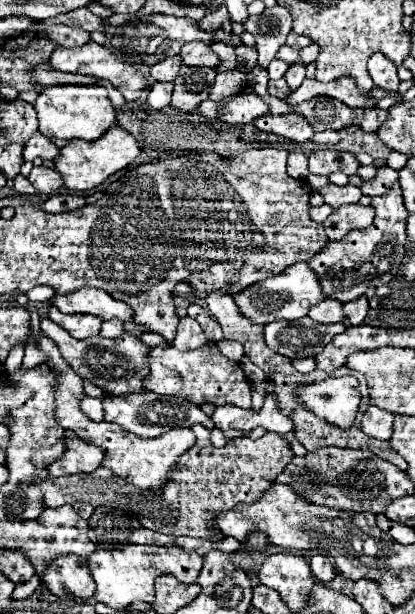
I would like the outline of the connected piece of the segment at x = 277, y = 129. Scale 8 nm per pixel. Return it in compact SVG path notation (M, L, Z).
M271 113L261 115L261 119L255 119L255 125L261 131L283 135L283 137L297 141L297 143L311 141L311 137L315 135L315 131L303 119L303 115L297 115L297 113L291 113L291 115L271 115Z

